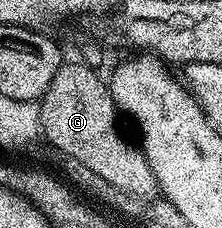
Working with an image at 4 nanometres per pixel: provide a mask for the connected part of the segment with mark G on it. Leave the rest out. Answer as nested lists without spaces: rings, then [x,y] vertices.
[[[62,64],[59,71],[55,71],[55,79],[51,79],[51,87],[47,87],[45,94],[41,96],[39,108],[41,111],[40,132],[46,137],[55,148],[59,149],[66,157],[79,159],[84,166],[91,167],[102,179],[107,180],[118,188],[123,194],[133,197],[152,198],[158,192],[159,186],[155,175],[151,171],[149,161],[145,158],[145,150],[133,145],[121,134],[121,129],[117,126],[119,110],[113,101],[113,96],[109,90],[106,78],[97,74],[96,68],[88,64],[69,65]]]

